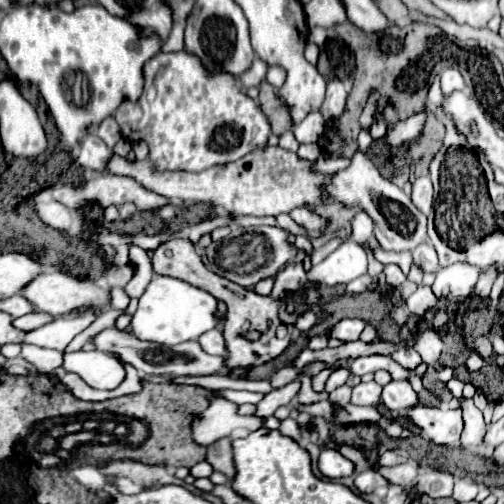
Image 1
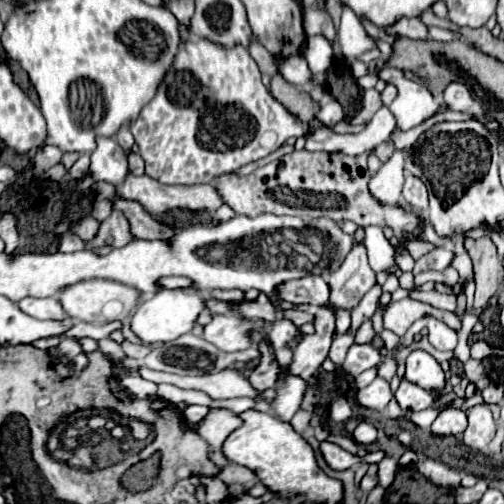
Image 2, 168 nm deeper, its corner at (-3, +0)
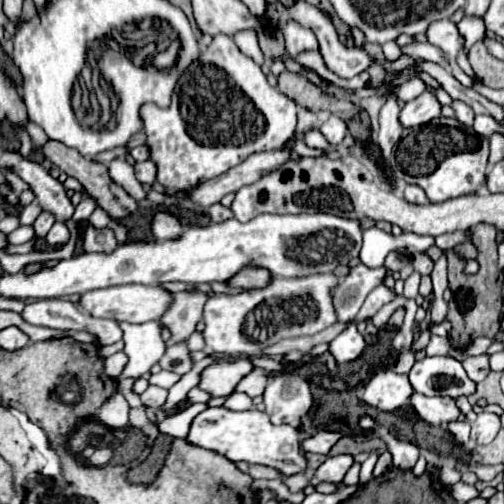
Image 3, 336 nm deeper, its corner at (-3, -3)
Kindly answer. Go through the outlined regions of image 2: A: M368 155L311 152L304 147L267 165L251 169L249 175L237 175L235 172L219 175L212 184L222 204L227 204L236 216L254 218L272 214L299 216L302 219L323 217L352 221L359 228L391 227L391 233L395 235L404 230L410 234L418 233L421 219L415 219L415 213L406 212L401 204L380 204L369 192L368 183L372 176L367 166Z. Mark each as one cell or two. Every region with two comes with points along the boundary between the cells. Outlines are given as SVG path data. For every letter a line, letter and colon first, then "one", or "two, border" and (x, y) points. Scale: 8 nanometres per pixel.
A: one

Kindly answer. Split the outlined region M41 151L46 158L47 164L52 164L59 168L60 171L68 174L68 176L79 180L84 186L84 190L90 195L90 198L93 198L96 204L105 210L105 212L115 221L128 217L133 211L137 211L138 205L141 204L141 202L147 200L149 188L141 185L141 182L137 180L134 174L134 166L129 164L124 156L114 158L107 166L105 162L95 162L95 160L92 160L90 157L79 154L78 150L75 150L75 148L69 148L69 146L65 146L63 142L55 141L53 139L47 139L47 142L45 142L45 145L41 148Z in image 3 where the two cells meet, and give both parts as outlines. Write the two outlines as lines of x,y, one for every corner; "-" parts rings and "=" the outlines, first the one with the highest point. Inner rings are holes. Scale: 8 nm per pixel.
47,139
45,145
41,148
47,164
52,164
59,168
60,171
65,172
68,176
76,178
84,186
84,190
93,198
98,206
115,221
124,219
137,211
138,205
123,187
115,184
111,176
108,174
108,166
105,162
95,162
90,157
82,156
75,148
65,146
63,142
=
124,156
116,157
108,164
108,174
115,184
123,189
137,202
137,205
147,200
147,186
141,185
134,174
134,166
125,160

